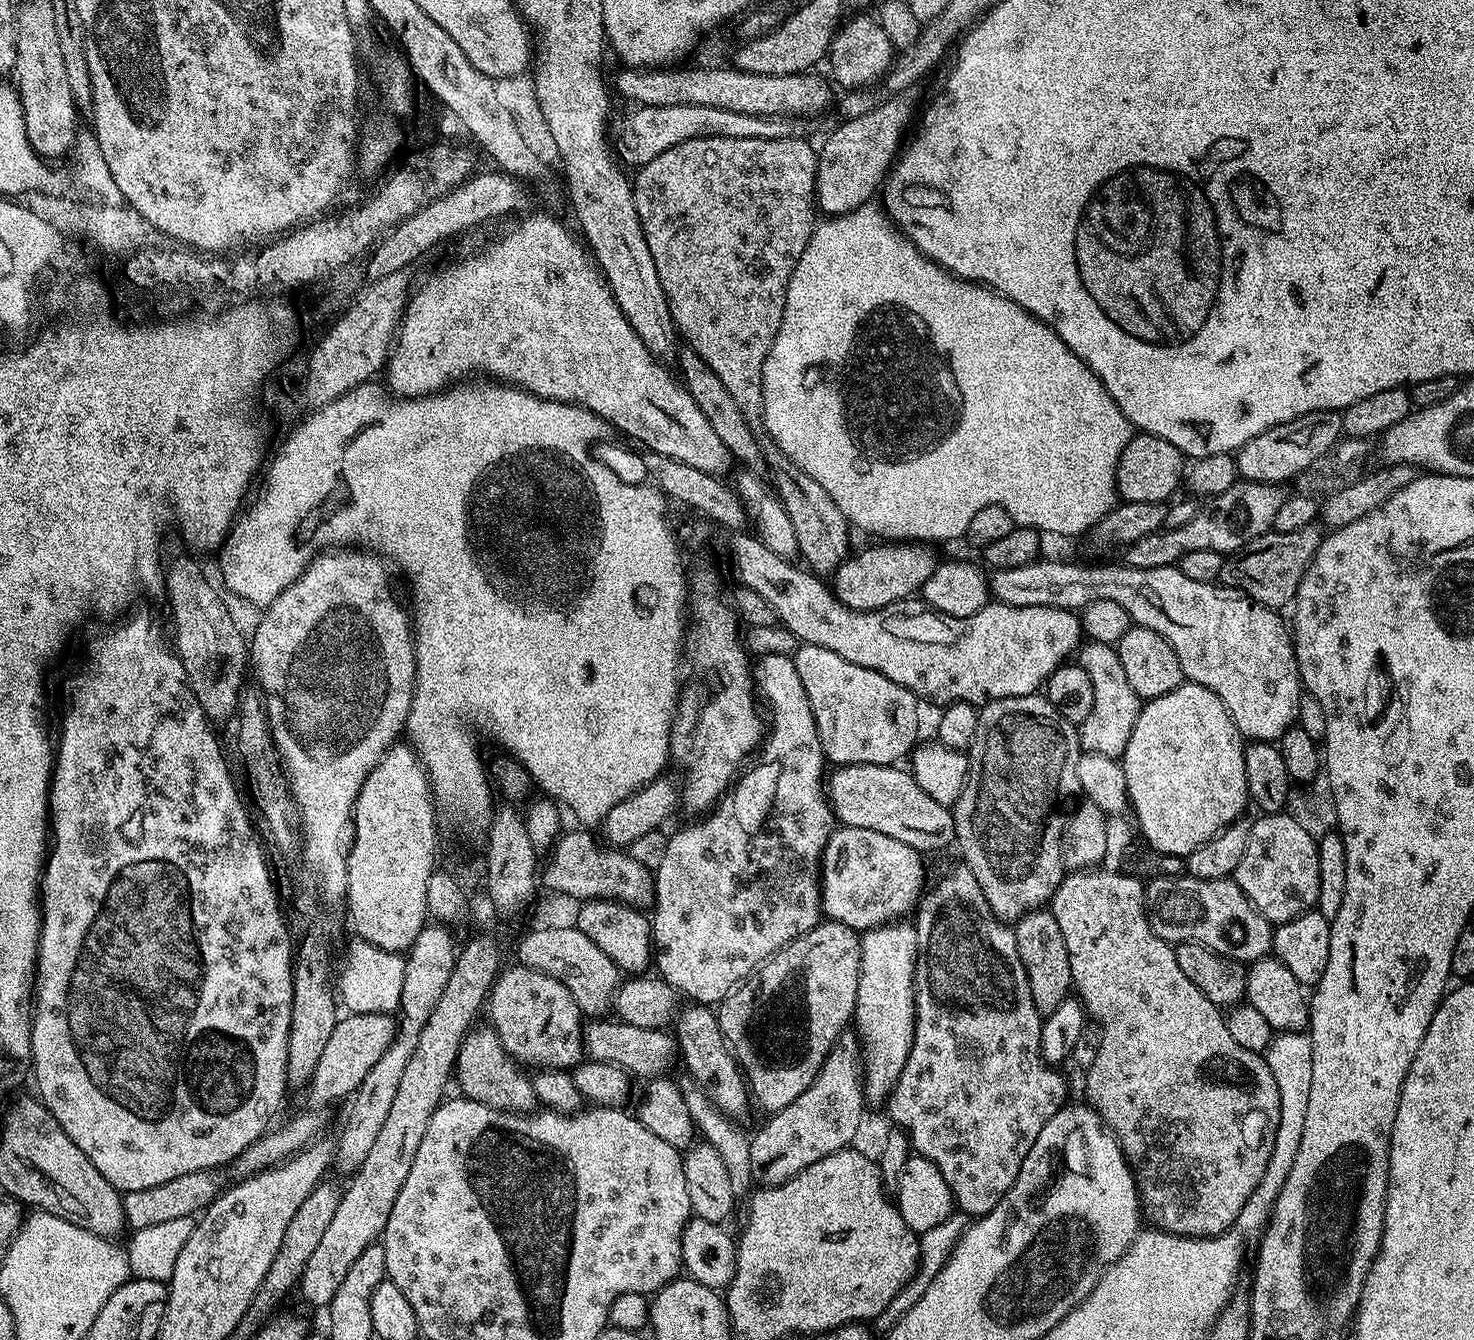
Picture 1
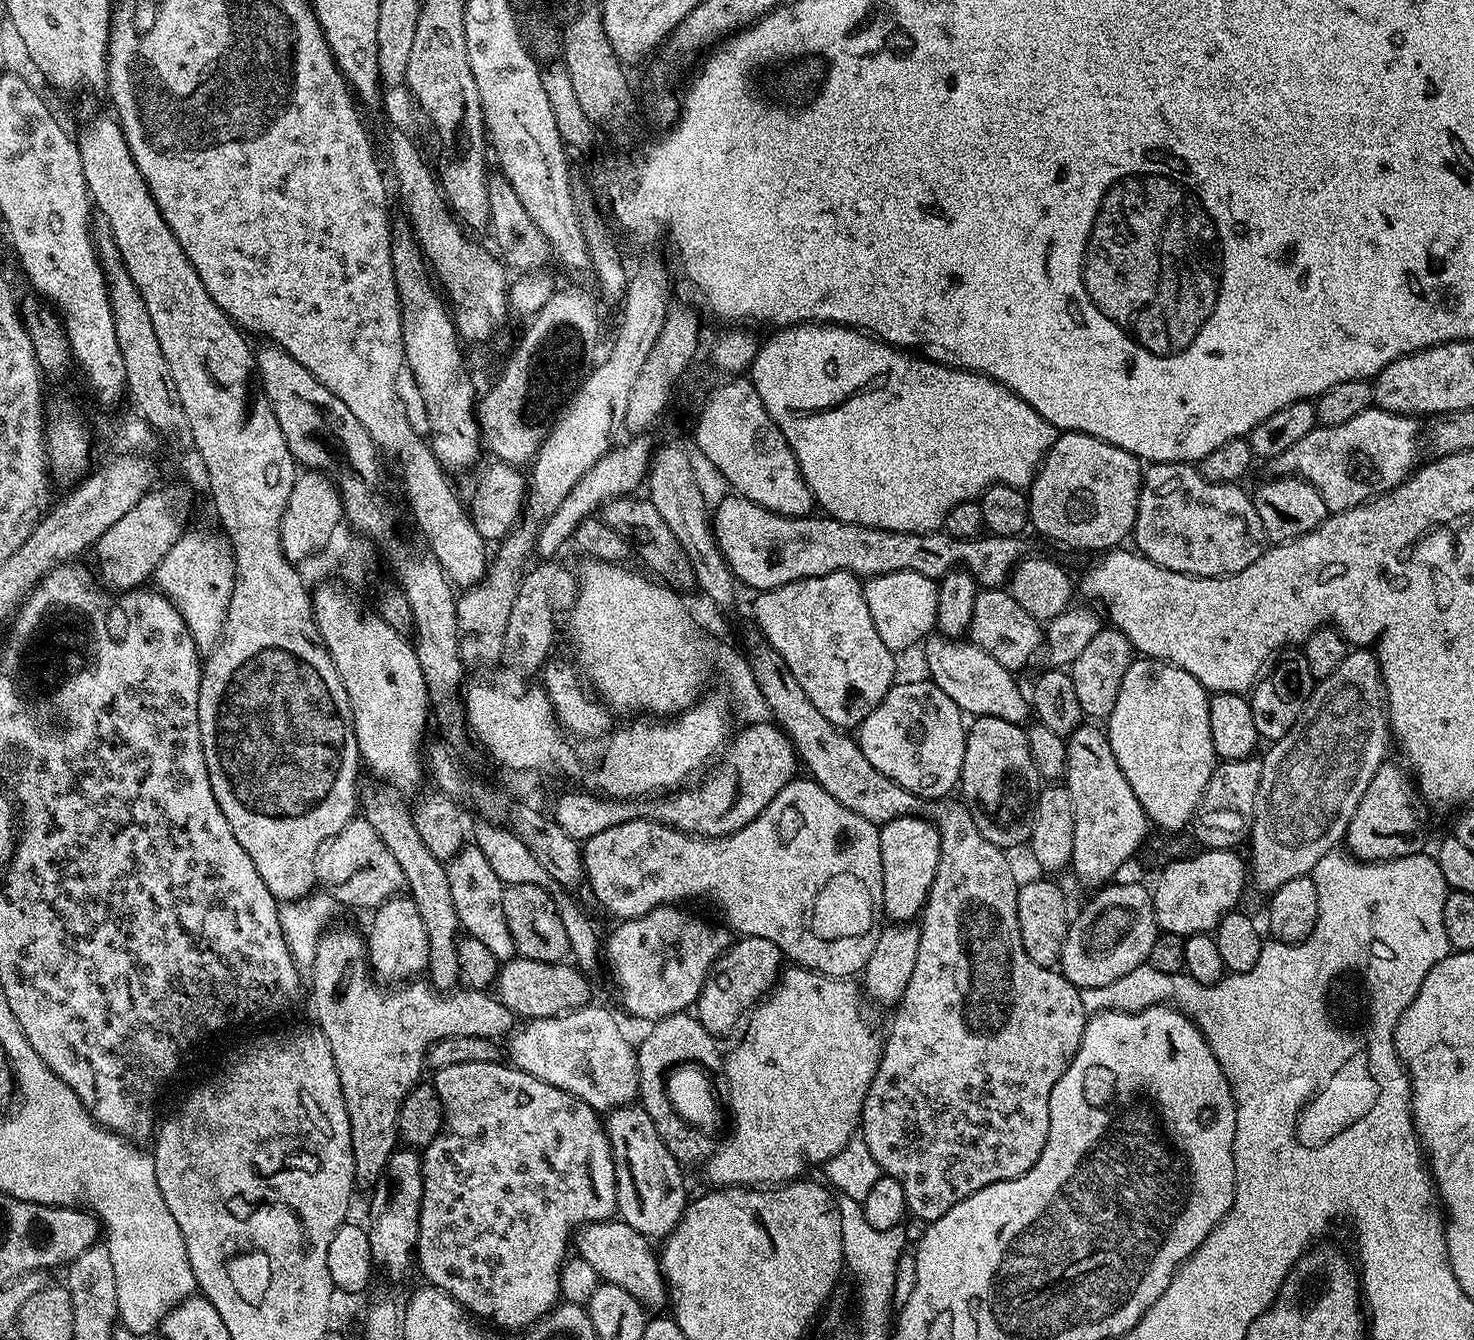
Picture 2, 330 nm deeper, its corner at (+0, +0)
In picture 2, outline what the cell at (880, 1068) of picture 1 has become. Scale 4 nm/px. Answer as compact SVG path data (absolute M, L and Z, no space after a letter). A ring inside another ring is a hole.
M923 815L900 816L880 828L882 878L878 896L884 899L884 912L892 922L912 922L923 913L928 891L938 870L940 832Z

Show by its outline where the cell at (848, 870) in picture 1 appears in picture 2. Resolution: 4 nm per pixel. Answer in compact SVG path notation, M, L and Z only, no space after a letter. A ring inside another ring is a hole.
M795 778L789 781L787 786L770 801L769 805L753 821L740 830L728 836L702 836L692 835L691 832L680 832L669 825L660 824L656 820L647 818L633 818L622 821L618 825L610 826L601 833L594 834L588 840L583 841L582 855L584 858L584 872L586 873L586 884L592 887L596 900L608 912L613 912L616 918L631 918L641 916L651 908L657 908L659 904L676 904L684 902L680 900L709 900L716 904L718 911L724 915L723 923L733 933L741 937L757 936L766 938L766 942L774 942L778 950L793 965L801 968L811 968L814 972L821 972L824 976L838 976L850 978L855 974L863 973L866 962L872 953L872 947L878 935L877 929L872 929L872 896L874 900L874 889L879 885L882 878L882 854L880 853L880 828L870 823L866 818L854 814L854 810L846 810L842 802L830 798L826 790L811 778Z

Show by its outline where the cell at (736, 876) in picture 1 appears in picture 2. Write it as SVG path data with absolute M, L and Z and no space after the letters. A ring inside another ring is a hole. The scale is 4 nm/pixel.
M659 904L641 916L624 918L602 944L602 956L608 959L616 992L629 1012L640 1020L655 1022L675 1012L688 1012L695 1005L712 963L716 961L730 943L727 927L715 928L692 912L683 912L676 904Z

